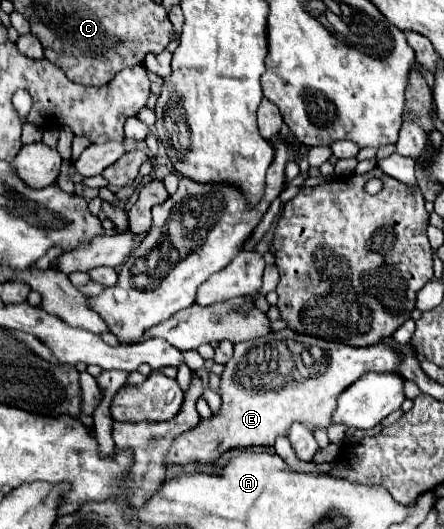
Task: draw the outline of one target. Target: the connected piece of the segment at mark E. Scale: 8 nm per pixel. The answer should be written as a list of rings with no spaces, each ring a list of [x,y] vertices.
[[[286,329],[236,343],[234,357],[220,375],[220,411],[212,413],[210,419],[202,419],[198,427],[174,441],[166,457],[166,467],[188,463],[216,465],[222,453],[230,449],[272,447],[278,435],[288,435],[292,423],[302,423],[308,429],[328,427],[336,399],[348,385],[370,371],[396,373],[400,357],[400,353],[382,343],[350,347],[324,339],[306,341],[306,337],[292,335],[292,331],[286,335]]]

